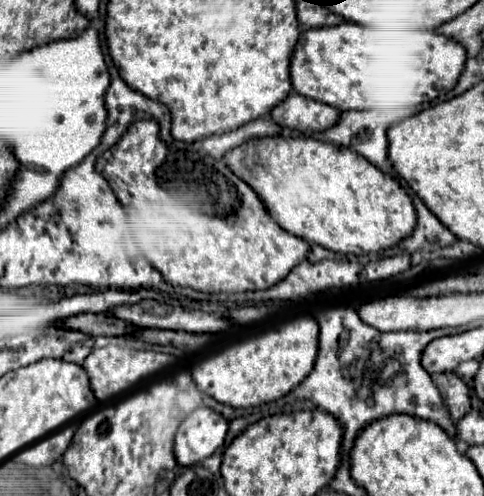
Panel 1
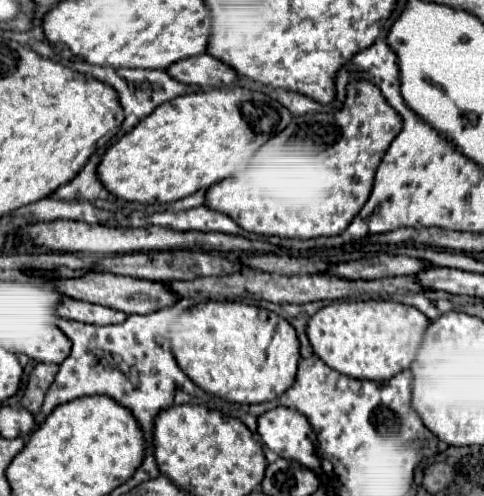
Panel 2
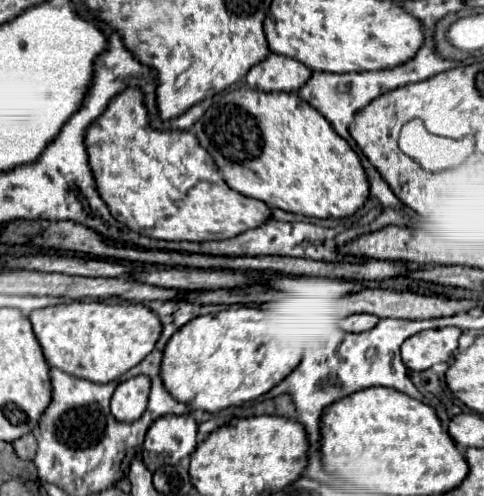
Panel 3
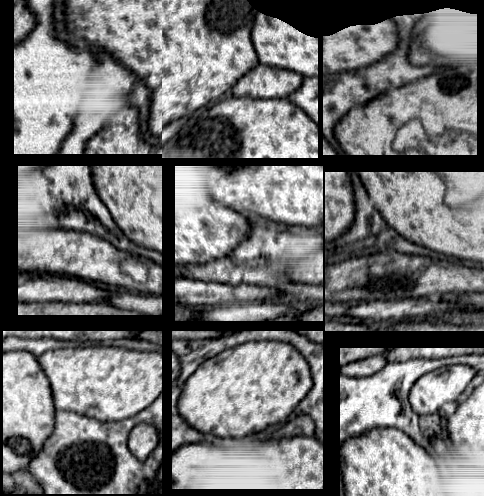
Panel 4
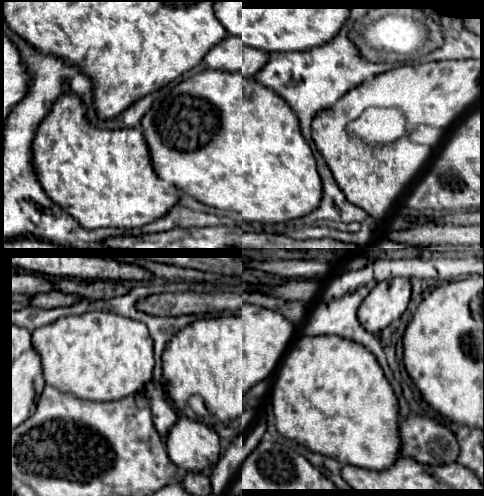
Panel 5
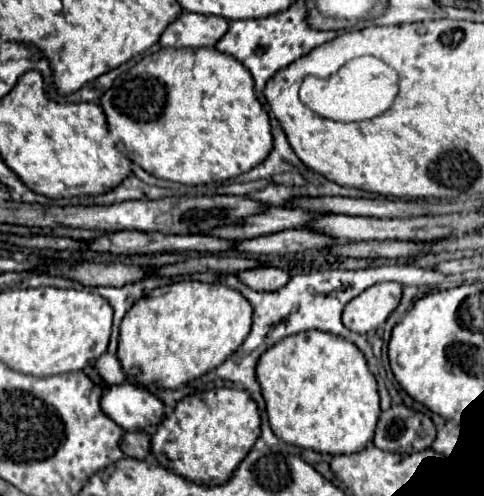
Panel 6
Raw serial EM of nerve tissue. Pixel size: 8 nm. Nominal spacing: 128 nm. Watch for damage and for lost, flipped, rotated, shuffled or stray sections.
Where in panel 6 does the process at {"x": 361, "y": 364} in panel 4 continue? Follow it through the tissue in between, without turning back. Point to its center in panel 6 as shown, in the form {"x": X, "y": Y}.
{"x": 264, "y": 278}

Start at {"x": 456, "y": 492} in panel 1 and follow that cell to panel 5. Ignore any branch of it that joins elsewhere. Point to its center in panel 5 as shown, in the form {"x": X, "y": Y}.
{"x": 329, "y": 397}

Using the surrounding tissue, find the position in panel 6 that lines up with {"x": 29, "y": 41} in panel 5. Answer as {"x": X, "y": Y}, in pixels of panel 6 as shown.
{"x": 3, "y": 23}

